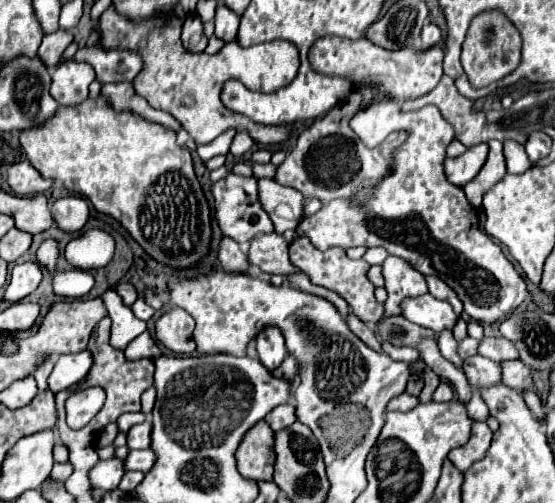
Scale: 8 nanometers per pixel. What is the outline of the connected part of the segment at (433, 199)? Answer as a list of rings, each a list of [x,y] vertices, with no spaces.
[[[393,101],[377,103],[355,113],[351,129],[363,133],[365,118],[369,115],[371,131],[405,129],[411,133],[407,143],[395,153],[391,173],[371,191],[367,205],[355,207],[347,201],[331,201],[315,215],[303,219],[295,229],[297,235],[307,235],[321,251],[357,245],[385,247],[389,255],[405,259],[423,275],[441,277],[453,287],[469,317],[485,323],[503,321],[523,303],[527,287],[501,247],[481,229],[477,209],[471,207],[463,189],[449,183],[445,177],[443,159],[447,157],[447,145],[455,139],[455,129],[443,119],[435,105],[427,105],[419,111],[401,111]]]

